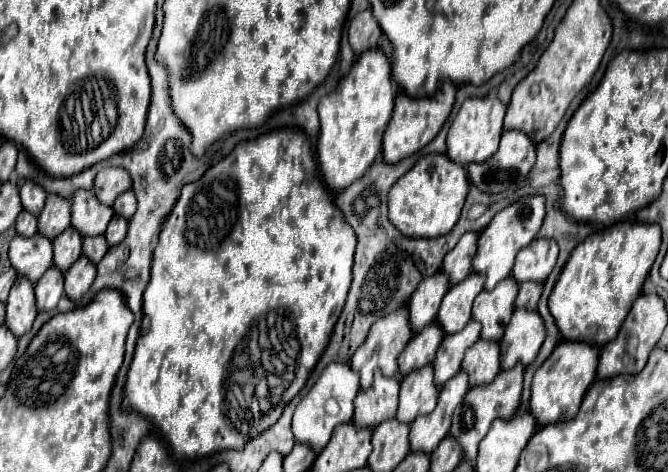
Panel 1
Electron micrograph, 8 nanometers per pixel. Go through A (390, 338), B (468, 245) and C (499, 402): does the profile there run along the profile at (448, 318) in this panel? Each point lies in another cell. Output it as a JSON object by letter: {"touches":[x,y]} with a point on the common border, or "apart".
{"A":"apart","B":{"touches":[462,279]},"C":"apart"}

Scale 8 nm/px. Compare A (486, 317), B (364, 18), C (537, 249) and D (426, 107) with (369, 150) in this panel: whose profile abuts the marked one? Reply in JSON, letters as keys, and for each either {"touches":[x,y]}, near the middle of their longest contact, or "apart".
{"A":"apart","B":{"touches":[365,51]},"C":"apart","D":{"touches":[388,123]}}

